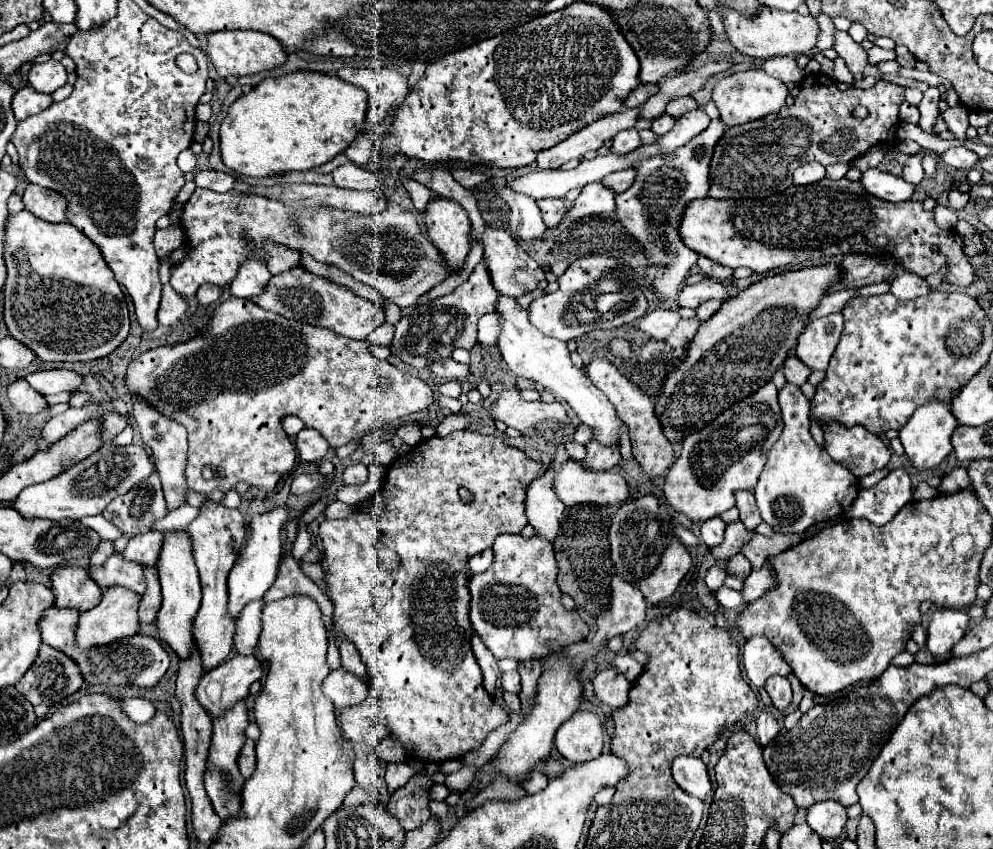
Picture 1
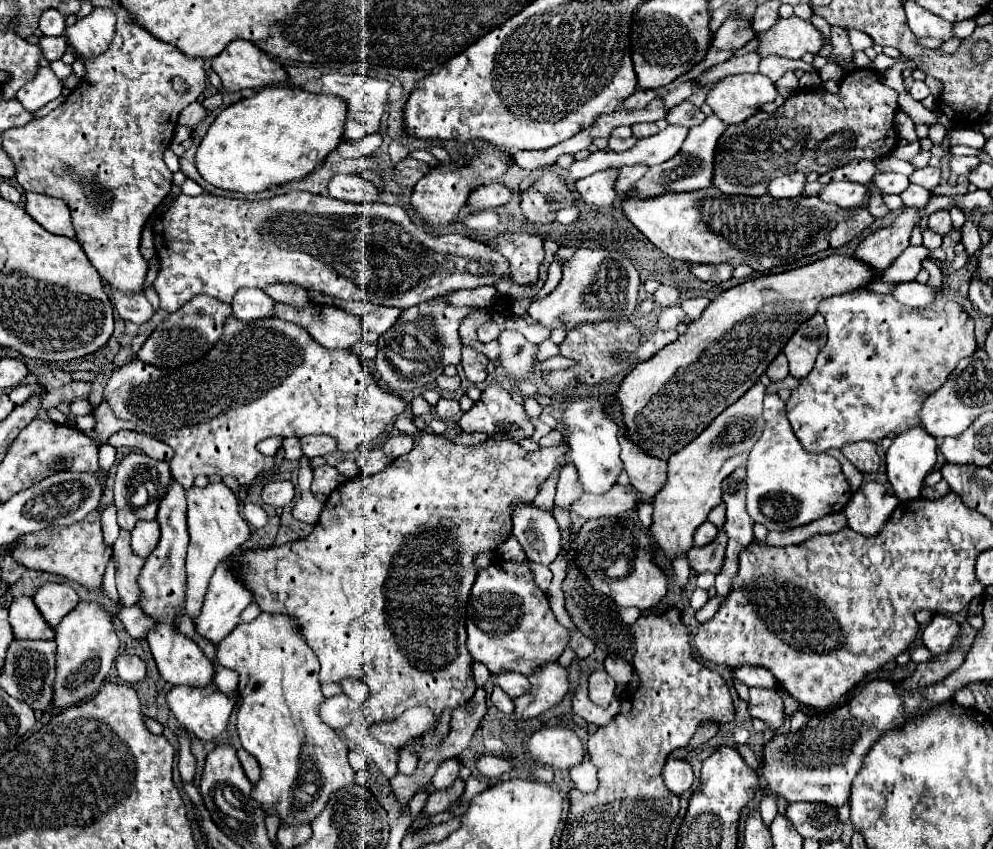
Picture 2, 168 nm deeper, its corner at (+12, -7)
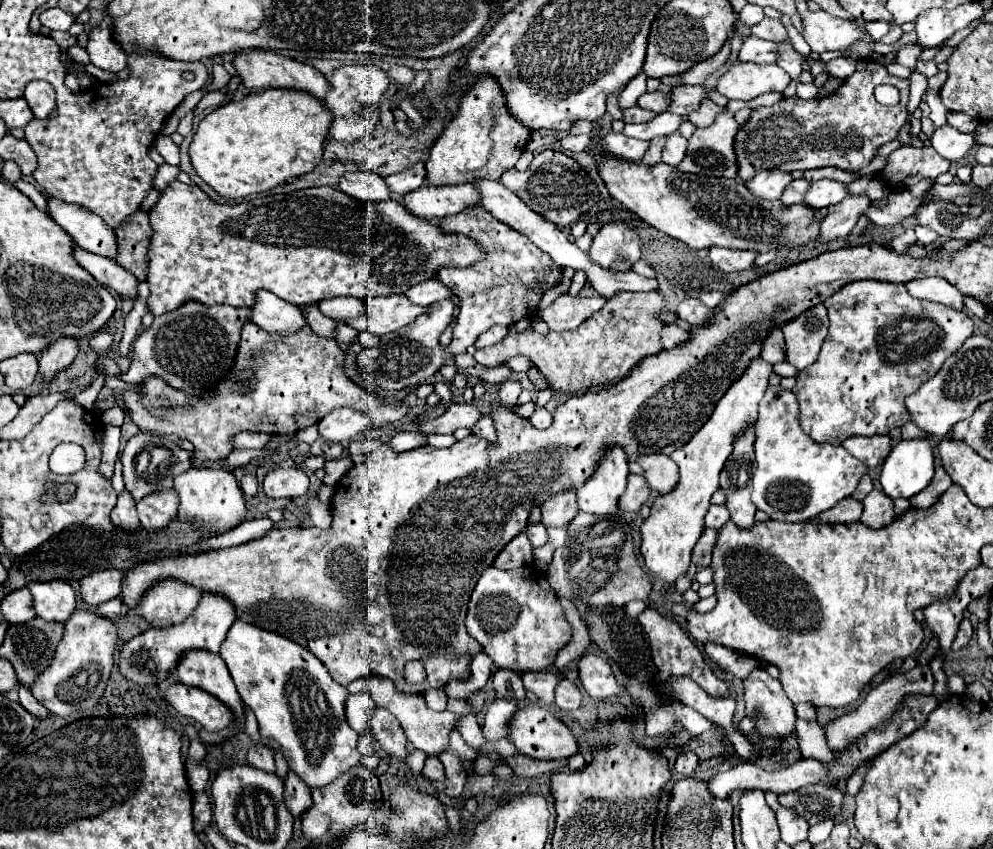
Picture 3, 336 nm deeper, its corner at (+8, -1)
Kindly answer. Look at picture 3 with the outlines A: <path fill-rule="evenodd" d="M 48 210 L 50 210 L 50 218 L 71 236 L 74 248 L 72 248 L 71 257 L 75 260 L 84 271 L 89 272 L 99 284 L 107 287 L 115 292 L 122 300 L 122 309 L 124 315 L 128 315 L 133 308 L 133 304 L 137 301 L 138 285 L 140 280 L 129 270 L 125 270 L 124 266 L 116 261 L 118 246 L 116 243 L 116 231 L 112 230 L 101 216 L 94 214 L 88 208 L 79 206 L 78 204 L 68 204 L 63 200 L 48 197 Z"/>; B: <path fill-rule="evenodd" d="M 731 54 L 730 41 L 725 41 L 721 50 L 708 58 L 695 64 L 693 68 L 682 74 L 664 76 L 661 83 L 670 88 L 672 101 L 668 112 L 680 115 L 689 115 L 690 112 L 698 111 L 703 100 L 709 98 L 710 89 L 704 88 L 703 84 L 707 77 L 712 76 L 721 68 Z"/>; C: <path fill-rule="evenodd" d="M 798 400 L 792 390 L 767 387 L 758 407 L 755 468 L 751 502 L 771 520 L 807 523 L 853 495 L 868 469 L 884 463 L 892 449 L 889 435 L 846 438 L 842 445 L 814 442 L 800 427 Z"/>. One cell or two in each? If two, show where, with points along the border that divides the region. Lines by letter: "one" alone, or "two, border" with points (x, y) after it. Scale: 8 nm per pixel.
A: two, border (74, 244), (77, 243), (93, 253), (115, 260)
B: two, border (702, 85), (682, 84), (671, 89)
C: two, border (841, 445), (860, 459), (868, 468)

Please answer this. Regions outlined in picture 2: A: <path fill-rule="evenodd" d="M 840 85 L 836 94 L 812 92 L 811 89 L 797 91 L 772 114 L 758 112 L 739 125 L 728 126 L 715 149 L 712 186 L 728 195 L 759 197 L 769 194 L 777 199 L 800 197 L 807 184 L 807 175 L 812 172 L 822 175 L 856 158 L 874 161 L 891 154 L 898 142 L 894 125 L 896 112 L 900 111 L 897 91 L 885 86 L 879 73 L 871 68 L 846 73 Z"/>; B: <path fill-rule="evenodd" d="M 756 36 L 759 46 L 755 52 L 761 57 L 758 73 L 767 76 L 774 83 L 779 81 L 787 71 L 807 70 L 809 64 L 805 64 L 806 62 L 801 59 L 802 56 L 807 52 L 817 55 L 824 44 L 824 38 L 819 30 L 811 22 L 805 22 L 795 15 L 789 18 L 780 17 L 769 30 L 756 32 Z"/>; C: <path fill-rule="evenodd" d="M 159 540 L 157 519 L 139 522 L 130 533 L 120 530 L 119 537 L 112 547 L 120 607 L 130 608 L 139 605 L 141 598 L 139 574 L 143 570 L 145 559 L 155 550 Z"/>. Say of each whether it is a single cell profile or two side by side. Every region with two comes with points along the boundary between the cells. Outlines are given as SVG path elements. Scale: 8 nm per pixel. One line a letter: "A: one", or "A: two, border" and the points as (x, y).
A: two, border (806, 175), (801, 171), (792, 171), (776, 176), (768, 184), (767, 193)
B: two, border (761, 59), (767, 55), (800, 59)
C: two, border (130, 533), (130, 549), (138, 557), (144, 559)

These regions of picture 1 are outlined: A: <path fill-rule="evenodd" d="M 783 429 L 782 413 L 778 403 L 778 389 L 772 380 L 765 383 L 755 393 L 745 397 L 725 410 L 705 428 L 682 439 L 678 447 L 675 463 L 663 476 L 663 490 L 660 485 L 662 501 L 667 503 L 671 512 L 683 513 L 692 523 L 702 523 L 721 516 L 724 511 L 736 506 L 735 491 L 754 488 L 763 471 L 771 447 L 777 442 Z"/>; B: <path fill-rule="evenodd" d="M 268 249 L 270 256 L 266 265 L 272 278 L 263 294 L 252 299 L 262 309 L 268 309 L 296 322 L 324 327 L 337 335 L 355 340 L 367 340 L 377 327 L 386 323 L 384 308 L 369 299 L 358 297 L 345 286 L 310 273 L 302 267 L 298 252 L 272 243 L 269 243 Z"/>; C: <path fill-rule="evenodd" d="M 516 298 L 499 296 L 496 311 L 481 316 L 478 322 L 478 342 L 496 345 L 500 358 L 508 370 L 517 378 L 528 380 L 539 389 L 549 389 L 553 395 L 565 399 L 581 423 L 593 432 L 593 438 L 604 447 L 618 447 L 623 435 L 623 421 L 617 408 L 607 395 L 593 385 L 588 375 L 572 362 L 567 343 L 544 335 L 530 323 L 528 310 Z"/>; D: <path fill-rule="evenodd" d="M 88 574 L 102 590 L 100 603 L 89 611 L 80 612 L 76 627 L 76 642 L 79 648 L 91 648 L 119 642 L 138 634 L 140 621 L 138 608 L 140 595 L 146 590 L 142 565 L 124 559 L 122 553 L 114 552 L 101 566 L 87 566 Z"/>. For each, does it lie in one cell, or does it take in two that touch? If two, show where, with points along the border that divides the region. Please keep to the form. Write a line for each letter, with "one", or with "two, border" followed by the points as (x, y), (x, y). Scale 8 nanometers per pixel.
A: one
B: two, border (301, 267), (296, 266), (272, 276)
C: two, border (496, 309), (501, 318), (496, 343)
D: two, border (102, 590), (119, 585), (129, 588), (139, 595)

